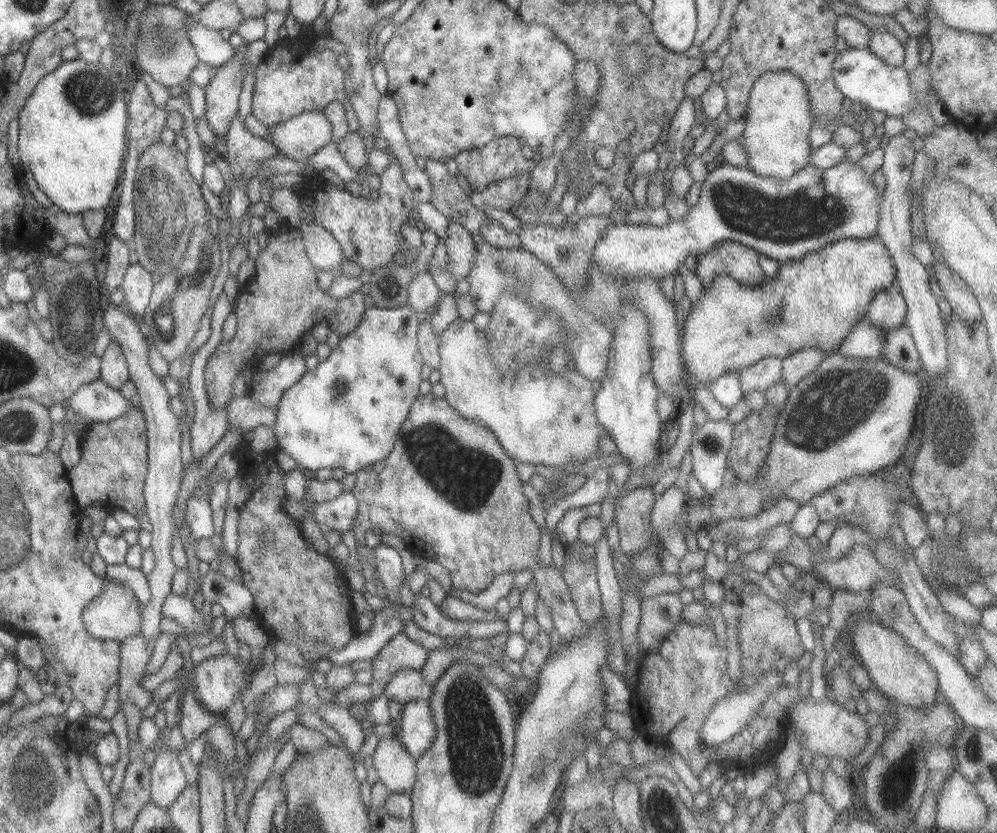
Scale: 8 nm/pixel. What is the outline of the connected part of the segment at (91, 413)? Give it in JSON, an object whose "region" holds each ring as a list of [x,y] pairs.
{"region":[[[99,379],[81,385],[66,402],[63,402],[65,408],[68,408],[73,414],[78,414],[83,418],[84,422],[111,422],[118,416],[126,413],[129,407],[133,407],[129,400],[125,400],[123,395],[114,388],[107,386]]]}

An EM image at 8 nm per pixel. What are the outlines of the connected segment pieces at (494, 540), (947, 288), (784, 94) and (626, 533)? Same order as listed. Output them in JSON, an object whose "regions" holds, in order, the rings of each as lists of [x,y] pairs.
{"regions":[[[[430,392],[418,395],[411,403],[391,453],[380,462],[355,473],[350,494],[358,503],[350,528],[357,546],[364,543],[365,532],[409,539],[419,550],[434,551],[434,560],[449,572],[451,588],[460,589],[469,598],[481,593],[499,573],[530,570],[531,581],[537,589],[538,598],[551,615],[552,630],[557,632],[560,644],[569,644],[582,633],[583,622],[577,617],[562,574],[552,562],[549,565],[537,563],[540,530],[529,515],[528,500],[521,490],[515,463],[503,453],[490,430],[459,416],[443,397],[435,398]]],[[[933,265],[933,273],[944,299],[950,306],[951,314],[969,324],[980,321],[977,301],[961,277],[943,265]]],[[[769,71],[766,73],[761,73],[751,85],[749,89],[749,96],[747,99],[747,111],[745,111],[745,127],[741,135],[737,138],[741,142],[741,146],[745,149],[748,158],[748,168],[751,169],[756,175],[760,177],[769,177],[772,179],[784,179],[791,176],[796,170],[803,168],[810,161],[810,152],[812,149],[811,142],[809,141],[809,130],[811,126],[811,110],[809,106],[809,99],[807,96],[807,89],[803,81],[794,74],[787,71]]],[[[649,487],[635,488],[615,500],[612,525],[615,525],[619,535],[617,551],[631,556],[633,553],[648,546],[648,542],[653,534],[650,528],[649,517],[653,504],[653,493],[651,493],[651,488]]]]}

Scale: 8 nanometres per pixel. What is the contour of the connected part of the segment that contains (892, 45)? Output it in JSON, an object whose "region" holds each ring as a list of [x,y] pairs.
{"region":[[[883,27],[870,30],[867,49],[887,66],[901,67],[904,59],[904,47],[897,38]]]}

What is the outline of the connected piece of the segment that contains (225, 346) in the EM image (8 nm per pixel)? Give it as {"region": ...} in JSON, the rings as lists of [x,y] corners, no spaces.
{"region":[[[280,220],[277,232],[266,229],[264,233],[268,236],[266,246],[252,262],[253,275],[243,284],[245,291],[241,297],[237,297],[233,313],[236,315],[235,334],[231,340],[215,347],[204,366],[207,402],[213,408],[224,408],[232,398],[233,380],[249,362],[257,362],[268,353],[287,350],[317,322],[327,322],[329,330],[335,330],[339,336],[346,335],[365,310],[364,296],[359,289],[353,291],[351,298],[335,300],[317,286],[316,269],[305,257],[301,235],[296,228]]]}

